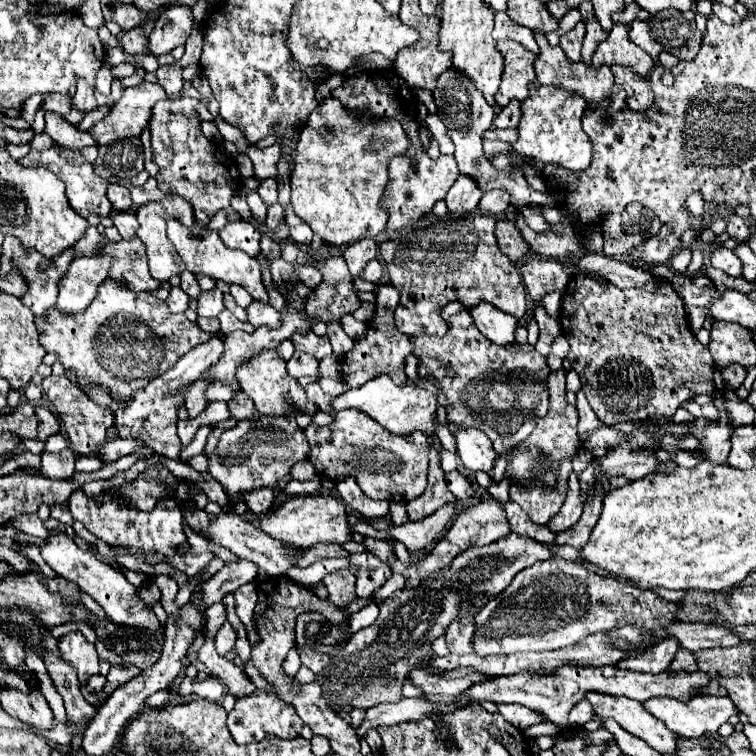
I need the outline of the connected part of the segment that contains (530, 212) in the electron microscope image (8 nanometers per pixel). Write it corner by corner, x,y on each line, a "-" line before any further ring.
525,206
525,208
521,208
521,212
525,214
527,224
529,224
535,232
545,232
545,230
547,230
547,222
543,220
543,216
541,216
541,212
539,212
537,208

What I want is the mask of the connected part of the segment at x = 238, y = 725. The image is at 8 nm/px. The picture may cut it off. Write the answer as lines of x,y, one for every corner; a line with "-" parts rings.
257,688
251,695
236,699
235,708
229,712
227,718
227,728
237,744
251,744
265,740
269,734
281,736
283,740
299,736
303,722
299,720
295,708
285,704
273,690

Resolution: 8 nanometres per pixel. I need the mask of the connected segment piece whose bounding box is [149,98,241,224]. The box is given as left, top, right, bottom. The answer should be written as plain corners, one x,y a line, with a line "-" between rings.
179,98
179,100
161,100
159,104
155,104
153,108
153,116
149,120
149,132
151,132
151,148
153,148
153,162
159,166
159,174
155,176
157,186
161,190
171,190
175,194
179,194
181,198
185,198
193,210
195,216
201,224
207,224
209,218
221,210
227,208
233,194
239,188
241,182
241,172
235,160
227,158
225,152
221,150
221,146
217,146
215,142
211,142
203,132
201,132
201,118
197,112
197,98

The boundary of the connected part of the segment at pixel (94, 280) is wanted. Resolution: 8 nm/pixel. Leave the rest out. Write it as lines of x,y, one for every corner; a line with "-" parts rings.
93,254
71,262
63,280
59,280
59,298
55,308
59,312
83,312
97,294
97,288
109,276
109,256

